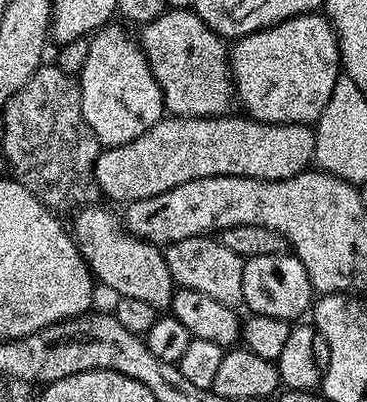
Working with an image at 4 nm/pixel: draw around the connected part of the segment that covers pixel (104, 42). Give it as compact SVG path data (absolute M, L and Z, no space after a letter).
M108 24L102 30L95 31L89 38L89 56L85 60L85 68L77 76L81 92L81 112L85 124L97 136L100 147L129 144L129 140L137 140L153 124L164 117L163 93L149 68L143 48L134 37L131 38L116 24Z

